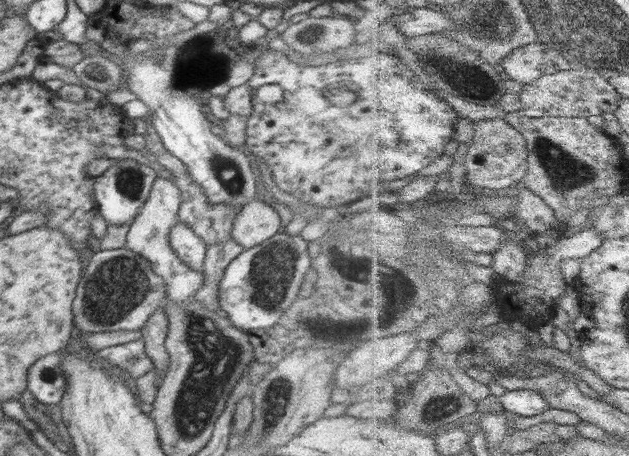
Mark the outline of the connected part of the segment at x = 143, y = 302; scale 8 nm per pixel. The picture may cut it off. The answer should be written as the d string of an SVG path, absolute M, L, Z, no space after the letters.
M129 248L121 249L110 249L107 251L99 251L94 253L93 257L89 259L89 264L85 267L85 273L82 273L82 277L79 280L79 285L76 287L75 297L73 300L72 310L73 310L73 325L81 332L90 333L102 333L102 332L119 332L119 331L136 331L141 330L151 314L157 309L157 299L159 297L168 297L165 285L161 276L157 275L152 268L152 265L147 261L142 255L137 252L131 251Z

